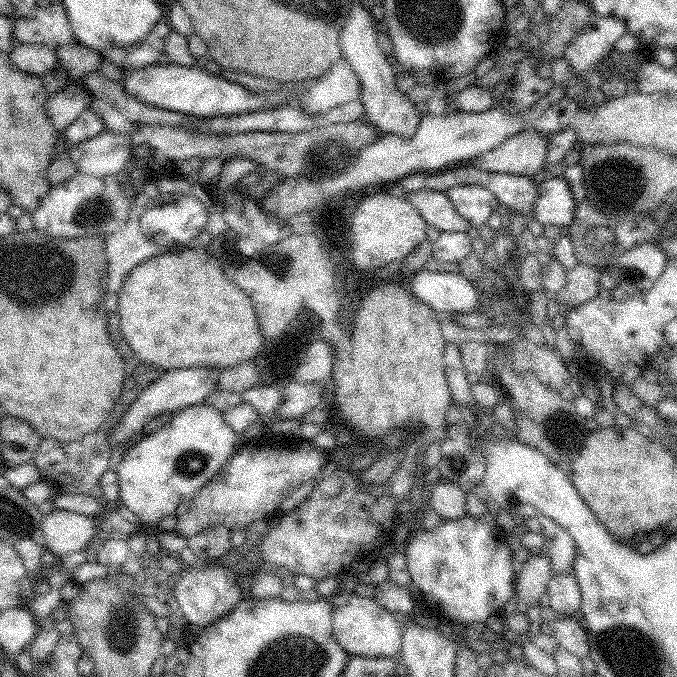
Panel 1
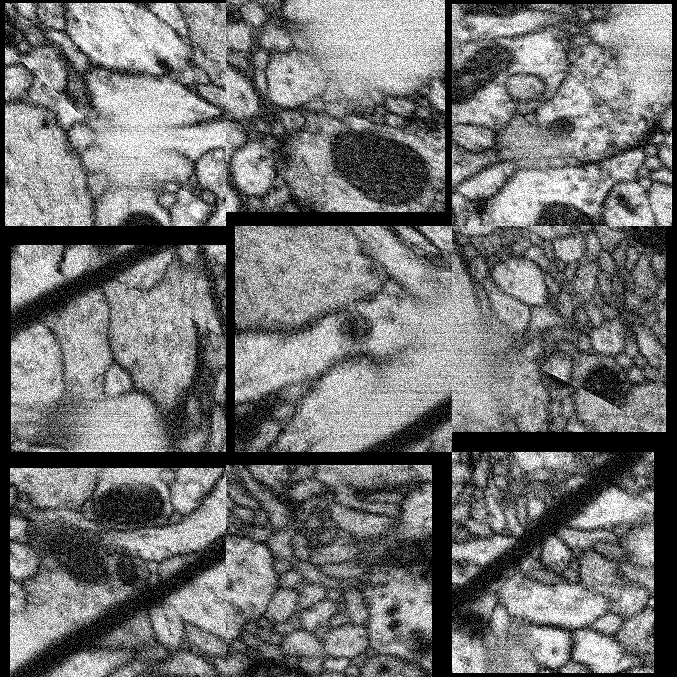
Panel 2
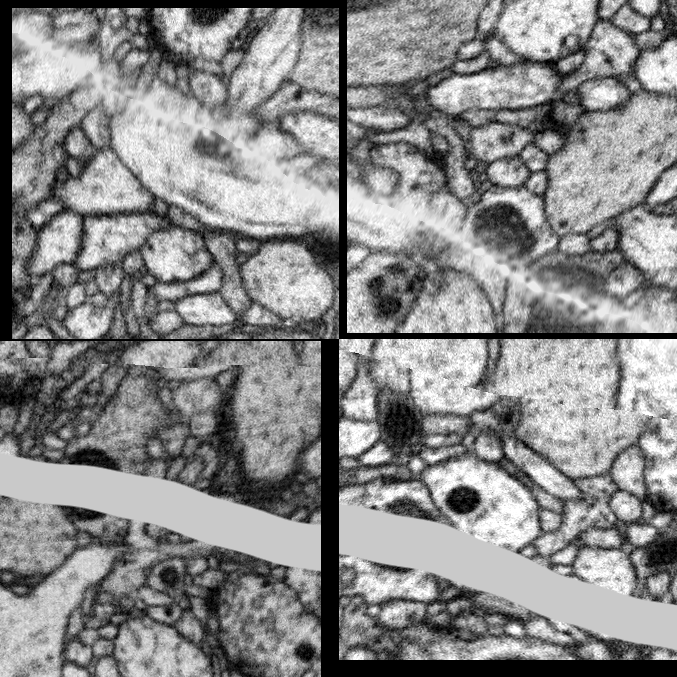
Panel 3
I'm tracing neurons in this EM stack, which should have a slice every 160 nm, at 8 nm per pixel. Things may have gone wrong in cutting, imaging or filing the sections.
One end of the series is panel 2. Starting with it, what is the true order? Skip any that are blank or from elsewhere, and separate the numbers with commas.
2, 3, 1

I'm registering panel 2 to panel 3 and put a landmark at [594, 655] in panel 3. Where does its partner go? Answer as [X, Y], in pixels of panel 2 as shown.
[304, 121]

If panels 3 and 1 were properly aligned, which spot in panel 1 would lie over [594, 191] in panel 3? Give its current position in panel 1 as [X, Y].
[10, 167]

